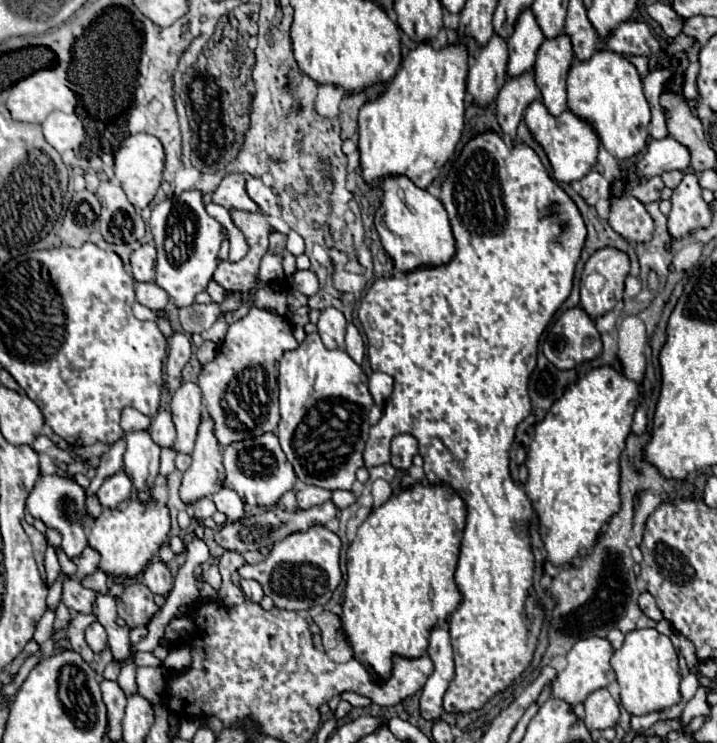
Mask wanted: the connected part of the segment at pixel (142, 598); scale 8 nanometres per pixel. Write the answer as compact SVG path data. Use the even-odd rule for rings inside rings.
M127 583L121 597L117 597L119 617L127 621L129 627L147 625L151 617L159 611L153 601L153 593L143 583Z

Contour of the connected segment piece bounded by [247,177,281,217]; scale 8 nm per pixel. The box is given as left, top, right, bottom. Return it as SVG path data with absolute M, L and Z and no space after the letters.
M249 177L247 179L247 193L259 205L263 215L275 215L275 217L281 215L281 207L277 203L277 195L259 177Z

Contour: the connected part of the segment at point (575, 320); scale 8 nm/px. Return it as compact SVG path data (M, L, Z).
M575 307L553 323L541 349L557 369L567 371L601 355L601 335L589 315Z

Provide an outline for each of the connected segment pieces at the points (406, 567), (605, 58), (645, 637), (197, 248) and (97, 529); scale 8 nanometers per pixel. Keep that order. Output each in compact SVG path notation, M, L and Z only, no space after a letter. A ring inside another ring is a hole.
M417 483L413 489L399 491L387 503L373 509L371 515L367 517L367 521L361 523L361 527L357 529L357 537L353 539L353 543L349 545L347 550L347 583L345 583L345 601L343 601L343 613L341 613L341 633L345 635L345 639L349 641L349 645L353 649L353 657L357 661L361 661L367 669L371 669L371 673L377 679L389 679L391 677L395 655L407 657L407 659L423 657L427 653L427 647L429 647L431 627L445 621L447 615L459 607L461 593L455 585L453 573L455 573L457 559L459 559L459 545L461 545L461 537L463 537L463 527L465 527L465 503L461 501L459 495L455 495L455 491L449 485L421 485L421 483Z
M597 51L589 61L575 61L567 77L567 103L579 119L591 123L601 145L619 161L639 155L649 135L649 105L633 63L613 51Z
M633 629L625 635L625 643L621 649L617 649L611 657L611 667L617 673L617 683L621 687L621 705L631 713L631 715L643 715L651 711L661 711L665 707L677 705L681 701L679 693L679 683L681 677L677 673L677 649L673 647L671 639L667 635L661 635L657 629Z
M191 189L159 203L151 213L149 225L157 245L157 285L169 293L177 307L193 305L195 295L205 291L219 265L217 253L223 241L221 223L207 215L201 193Z
M133 495L127 509L103 508L99 519L93 521L93 527L87 529L87 539L89 539L89 547L93 547L101 557L97 567L99 571L105 571L115 579L133 579L139 573L143 573L145 565L165 543L167 533L169 533L169 509L157 507L155 499L143 505Z

